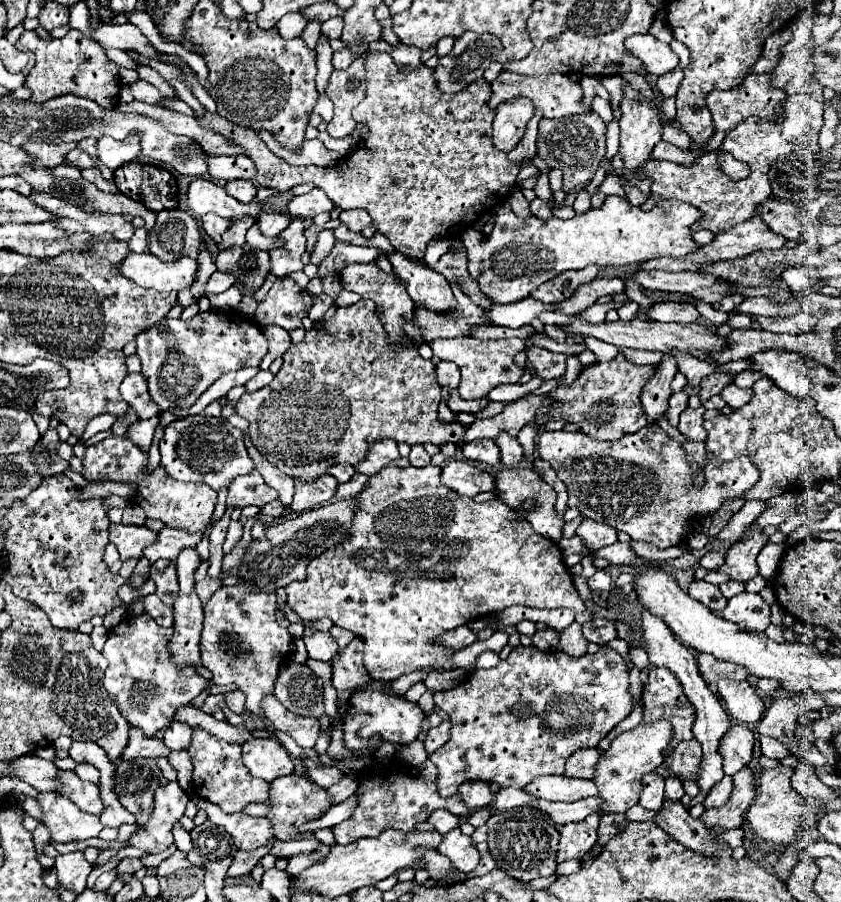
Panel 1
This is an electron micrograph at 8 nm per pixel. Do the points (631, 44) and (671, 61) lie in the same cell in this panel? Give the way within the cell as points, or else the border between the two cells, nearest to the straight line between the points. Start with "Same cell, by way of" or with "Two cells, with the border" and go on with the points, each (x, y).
Same cell, by way of (651, 55)

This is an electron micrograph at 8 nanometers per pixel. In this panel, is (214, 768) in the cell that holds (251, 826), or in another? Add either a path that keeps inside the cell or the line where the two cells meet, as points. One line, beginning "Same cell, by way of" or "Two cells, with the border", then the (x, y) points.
Two cells, with the border (194, 794), (215, 803), (224, 813), (243, 812)

